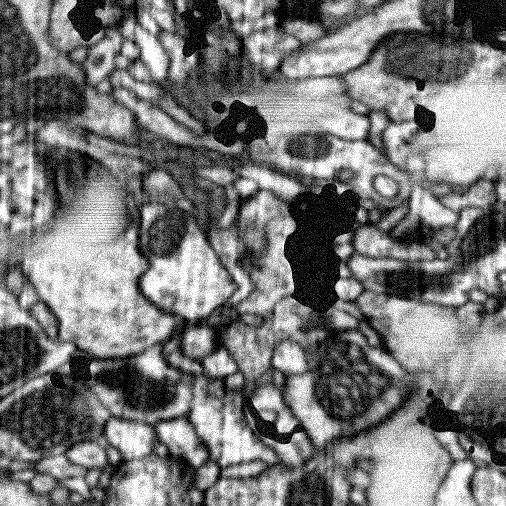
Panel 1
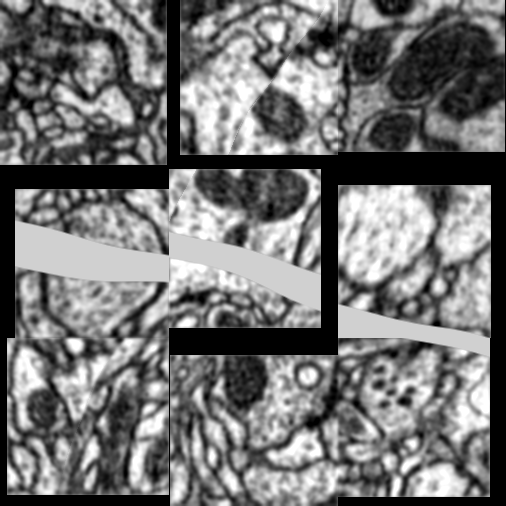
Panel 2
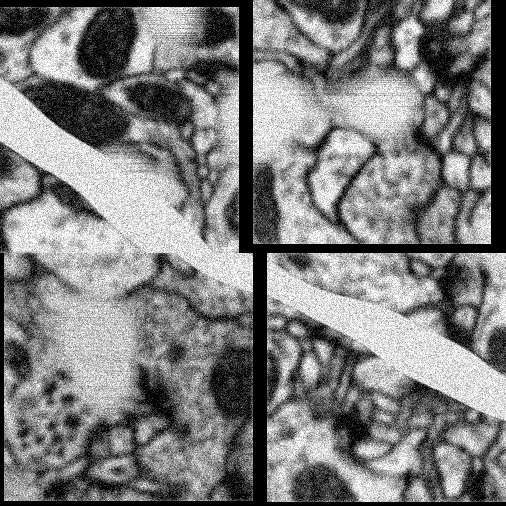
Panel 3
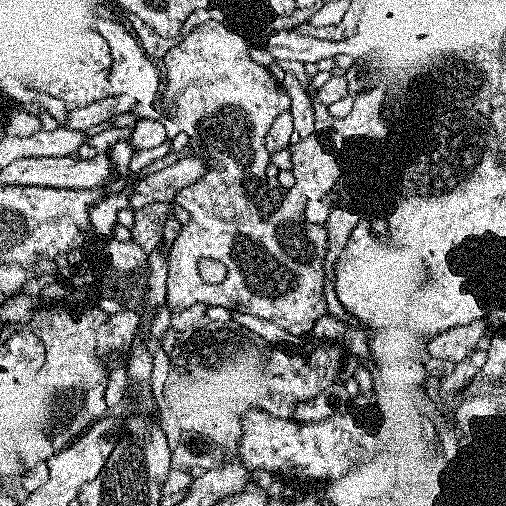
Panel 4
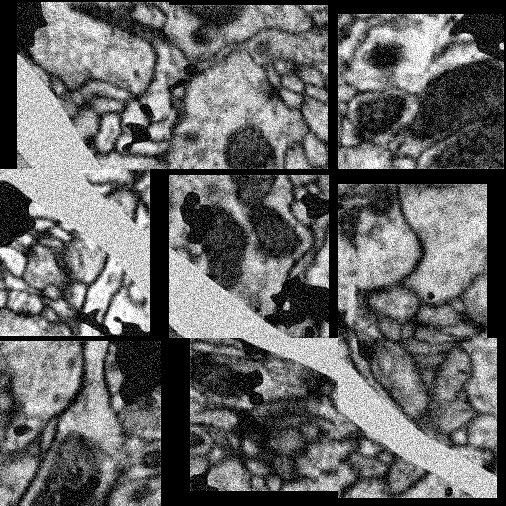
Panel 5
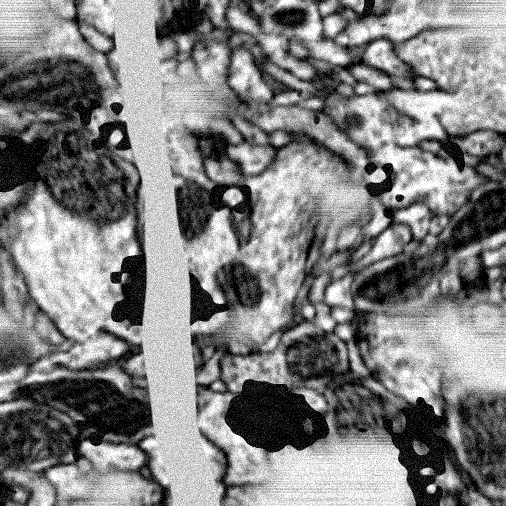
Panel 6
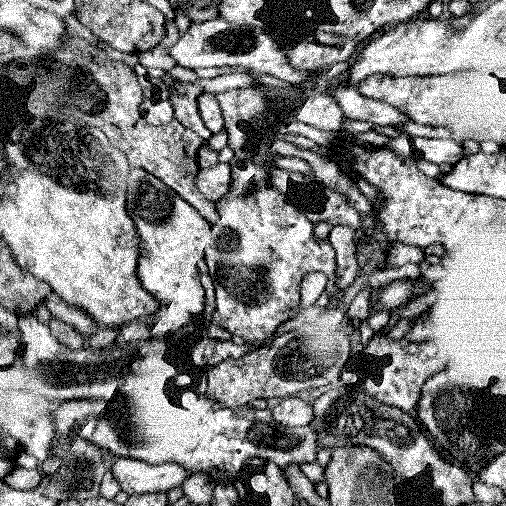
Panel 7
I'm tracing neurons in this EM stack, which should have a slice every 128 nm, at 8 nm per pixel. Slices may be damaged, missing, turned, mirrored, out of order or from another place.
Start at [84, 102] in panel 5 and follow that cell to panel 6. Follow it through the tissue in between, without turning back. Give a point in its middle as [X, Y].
[381, 55]

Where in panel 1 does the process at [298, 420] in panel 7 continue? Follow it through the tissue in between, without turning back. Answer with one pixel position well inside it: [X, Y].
[289, 357]

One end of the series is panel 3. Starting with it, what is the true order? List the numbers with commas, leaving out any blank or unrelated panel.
3, 2, 5, 4, 7, 6, 1

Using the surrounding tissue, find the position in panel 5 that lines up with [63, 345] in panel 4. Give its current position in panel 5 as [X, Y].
[11, 356]

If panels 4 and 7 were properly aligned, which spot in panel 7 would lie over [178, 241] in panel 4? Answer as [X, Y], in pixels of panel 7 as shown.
[330, 244]

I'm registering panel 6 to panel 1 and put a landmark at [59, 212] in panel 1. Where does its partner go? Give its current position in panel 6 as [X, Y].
[59, 193]

